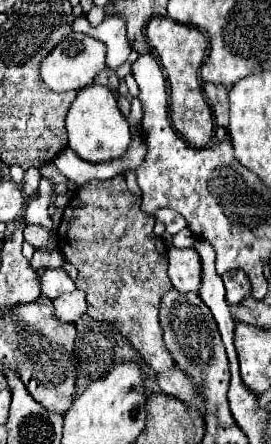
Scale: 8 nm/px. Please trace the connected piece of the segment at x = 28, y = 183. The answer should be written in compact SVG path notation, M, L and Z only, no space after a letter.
M27 169L27 171L25 171L25 177L23 177L23 183L21 183L21 187L23 187L23 191L25 191L29 197L33 197L33 195L37 193L39 179L41 179L41 173L39 173L39 169Z

